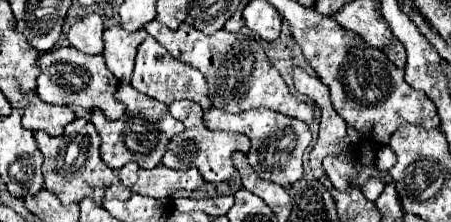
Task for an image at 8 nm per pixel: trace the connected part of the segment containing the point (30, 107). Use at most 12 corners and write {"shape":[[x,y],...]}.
{"shape":[[27,97],[23,127],[57,137],[75,119],[69,107]]}

